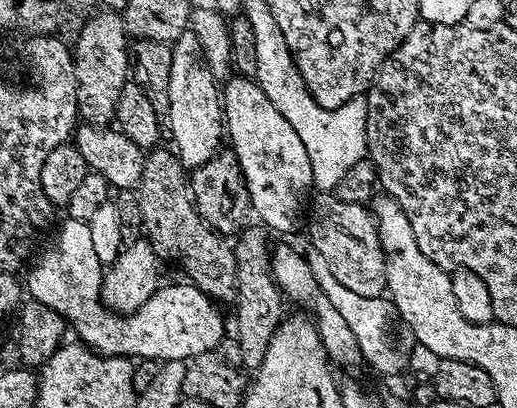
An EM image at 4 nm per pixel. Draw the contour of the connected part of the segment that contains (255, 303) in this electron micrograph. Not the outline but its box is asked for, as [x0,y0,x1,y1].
[233,224,284,372]

